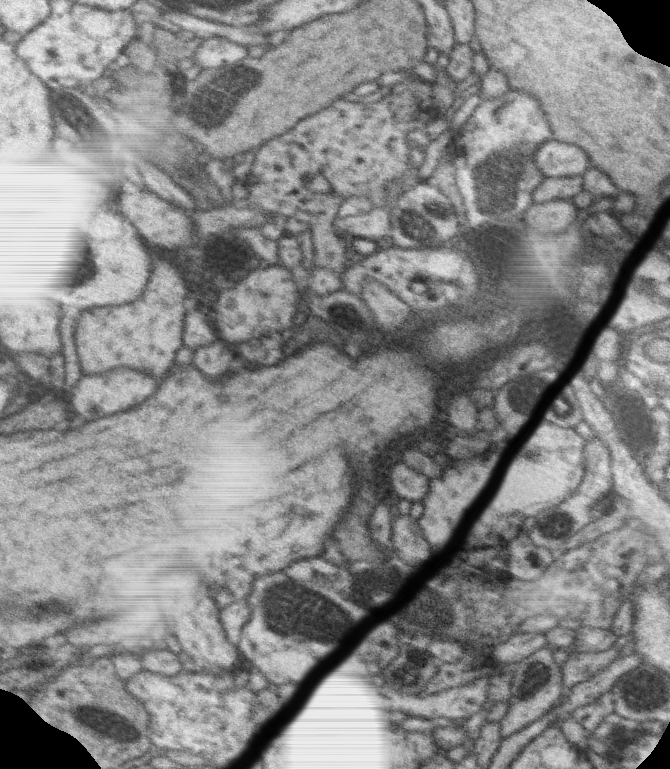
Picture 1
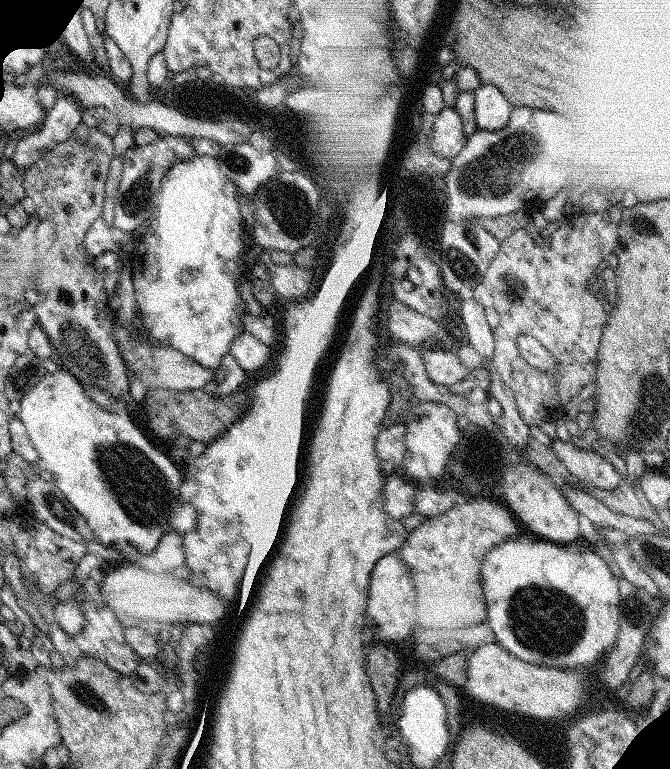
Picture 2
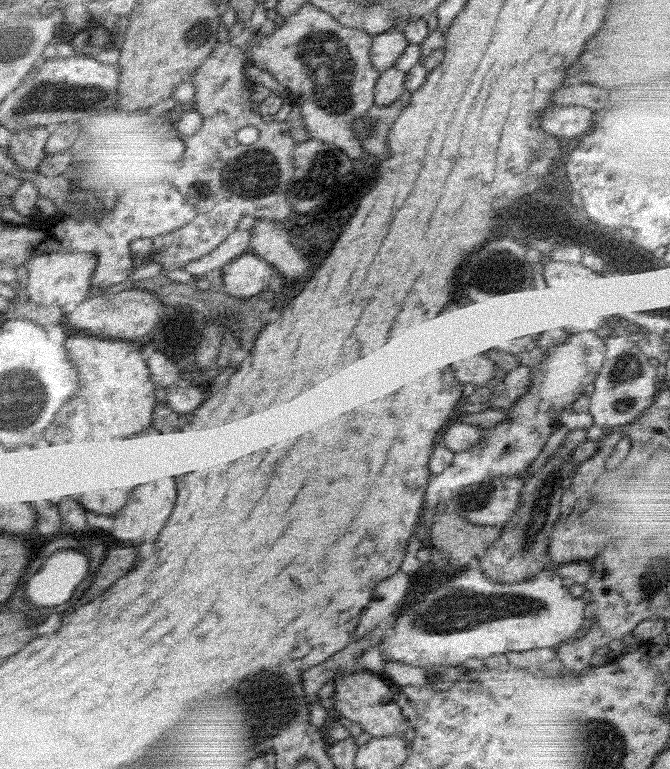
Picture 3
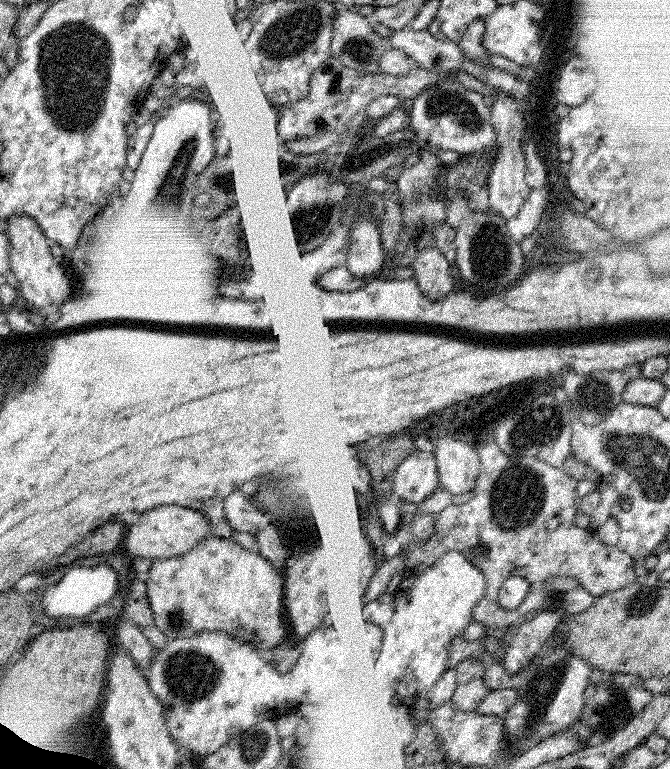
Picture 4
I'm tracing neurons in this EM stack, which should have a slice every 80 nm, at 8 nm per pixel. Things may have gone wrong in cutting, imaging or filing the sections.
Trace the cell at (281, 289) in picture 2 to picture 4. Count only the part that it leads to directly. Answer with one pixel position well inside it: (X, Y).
(433, 274)

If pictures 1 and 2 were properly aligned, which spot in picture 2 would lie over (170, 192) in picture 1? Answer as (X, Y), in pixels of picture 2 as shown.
(569, 494)

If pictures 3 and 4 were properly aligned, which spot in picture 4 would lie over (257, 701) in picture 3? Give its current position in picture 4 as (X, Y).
(11, 358)

